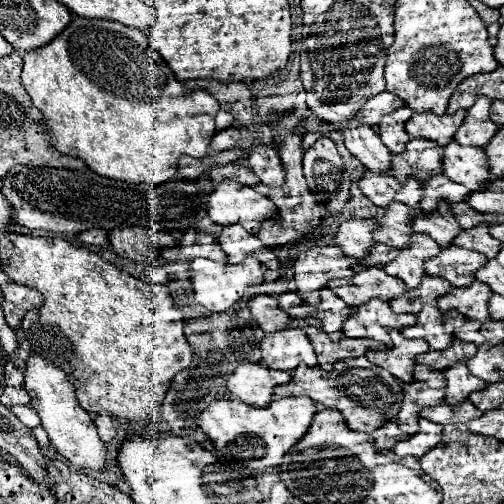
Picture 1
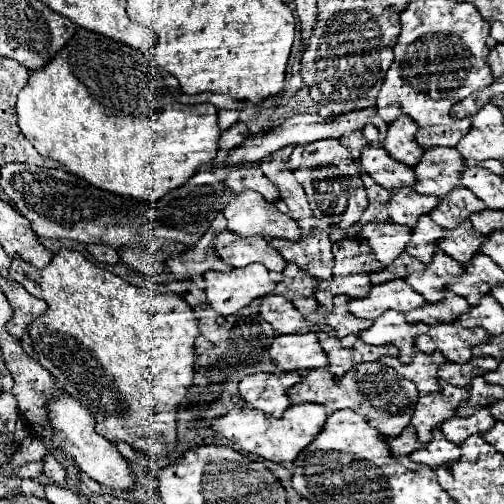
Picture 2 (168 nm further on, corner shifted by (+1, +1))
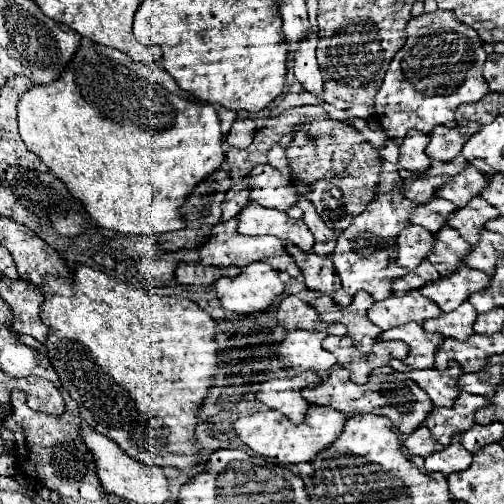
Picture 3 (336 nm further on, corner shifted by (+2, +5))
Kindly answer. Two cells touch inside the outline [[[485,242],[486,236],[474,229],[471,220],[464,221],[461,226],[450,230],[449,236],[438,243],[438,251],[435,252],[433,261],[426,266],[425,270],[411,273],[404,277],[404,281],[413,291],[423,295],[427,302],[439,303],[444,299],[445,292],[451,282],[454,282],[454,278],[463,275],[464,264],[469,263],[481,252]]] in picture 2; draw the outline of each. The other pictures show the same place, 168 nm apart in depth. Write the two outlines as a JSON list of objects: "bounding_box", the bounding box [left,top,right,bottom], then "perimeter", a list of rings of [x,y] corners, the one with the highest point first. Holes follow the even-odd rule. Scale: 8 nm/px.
[{"bounding_box":[438,220,486,264],"perimeter":[[[467,220],[449,231],[449,236],[438,243],[438,250],[458,263],[466,264],[481,252],[485,242],[486,236],[474,229],[471,220]]]},{"bounding_box":[404,250,464,303],"perimeter":[[[438,250],[425,270],[404,277],[405,283],[429,303],[439,303],[445,297],[454,278],[463,275],[464,264],[458,263],[445,252]]]}]

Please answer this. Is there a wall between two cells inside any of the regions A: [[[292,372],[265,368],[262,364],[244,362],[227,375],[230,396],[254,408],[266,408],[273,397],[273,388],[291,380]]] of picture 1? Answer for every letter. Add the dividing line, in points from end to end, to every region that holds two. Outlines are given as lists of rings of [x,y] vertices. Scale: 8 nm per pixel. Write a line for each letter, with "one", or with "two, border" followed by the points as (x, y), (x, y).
A: one

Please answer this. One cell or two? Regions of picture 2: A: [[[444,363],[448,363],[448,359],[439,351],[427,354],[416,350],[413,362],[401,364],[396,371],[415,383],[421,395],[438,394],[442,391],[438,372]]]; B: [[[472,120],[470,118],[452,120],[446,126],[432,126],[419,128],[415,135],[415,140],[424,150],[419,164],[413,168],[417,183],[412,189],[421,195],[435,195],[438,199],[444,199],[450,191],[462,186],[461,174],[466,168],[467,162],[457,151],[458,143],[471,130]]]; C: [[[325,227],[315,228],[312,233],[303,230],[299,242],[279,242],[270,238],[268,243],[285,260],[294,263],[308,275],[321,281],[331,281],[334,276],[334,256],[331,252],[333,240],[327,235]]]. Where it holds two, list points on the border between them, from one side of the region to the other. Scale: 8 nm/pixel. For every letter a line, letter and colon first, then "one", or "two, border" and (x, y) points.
A: one
B: two, border (455, 148), (451, 146), (433, 146), (427, 147), (424, 150)
C: one

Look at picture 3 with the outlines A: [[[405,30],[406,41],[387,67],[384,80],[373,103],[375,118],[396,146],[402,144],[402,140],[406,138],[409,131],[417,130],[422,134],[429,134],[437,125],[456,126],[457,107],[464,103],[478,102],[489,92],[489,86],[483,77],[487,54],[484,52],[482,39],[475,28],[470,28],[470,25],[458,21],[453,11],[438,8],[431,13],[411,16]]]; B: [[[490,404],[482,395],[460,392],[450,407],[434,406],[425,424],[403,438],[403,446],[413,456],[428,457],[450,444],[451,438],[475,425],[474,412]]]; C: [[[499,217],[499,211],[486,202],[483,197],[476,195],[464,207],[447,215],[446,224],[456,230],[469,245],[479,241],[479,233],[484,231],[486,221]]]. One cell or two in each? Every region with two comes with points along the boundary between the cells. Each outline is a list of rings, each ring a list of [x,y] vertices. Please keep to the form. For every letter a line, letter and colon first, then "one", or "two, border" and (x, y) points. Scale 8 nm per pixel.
A: one
B: two, border (425, 423), (431, 436), (443, 446)
C: one

